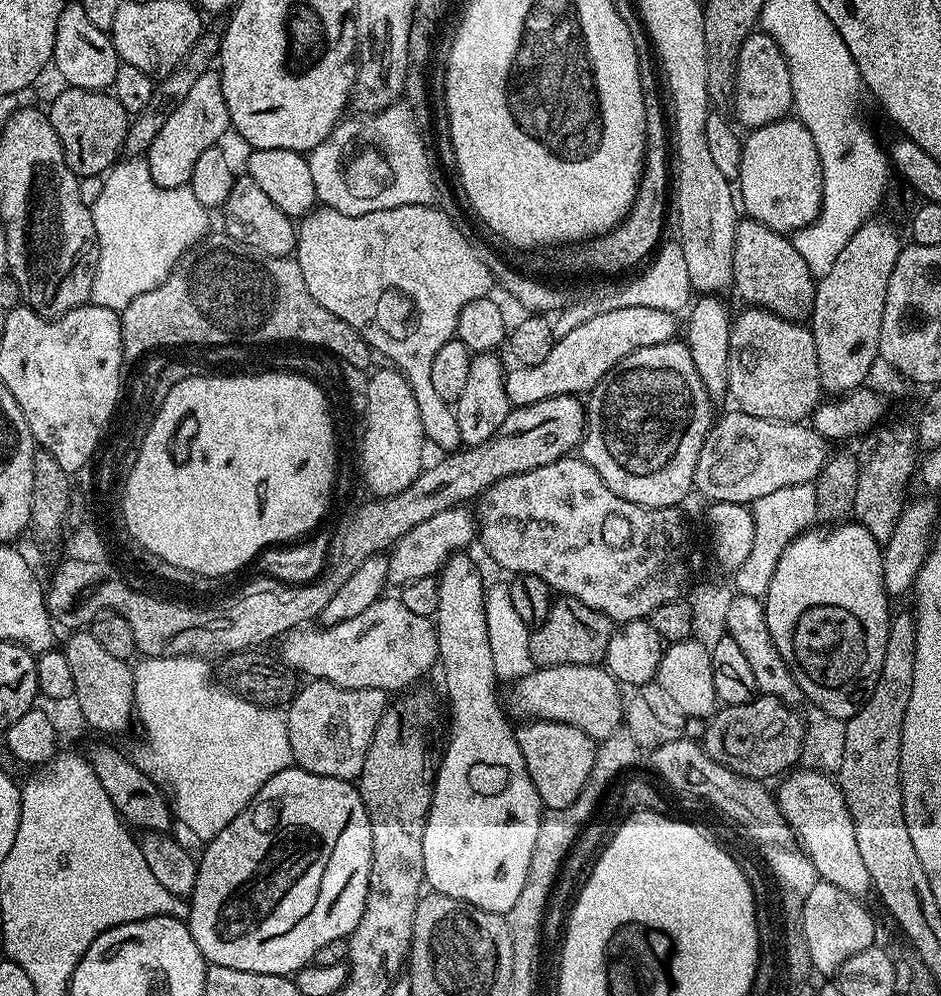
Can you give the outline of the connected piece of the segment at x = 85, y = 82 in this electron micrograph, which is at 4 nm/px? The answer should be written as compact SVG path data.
M70 2L58 14L58 30L54 34L54 50L52 51L52 64L56 72L65 81L69 88L81 88L82 90L111 89L114 82L114 74L118 74L122 61L114 50L112 37L108 32L100 32L86 10L82 10L79 2Z

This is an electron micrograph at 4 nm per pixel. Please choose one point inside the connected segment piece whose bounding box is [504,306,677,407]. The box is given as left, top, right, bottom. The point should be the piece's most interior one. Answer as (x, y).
(577, 362)

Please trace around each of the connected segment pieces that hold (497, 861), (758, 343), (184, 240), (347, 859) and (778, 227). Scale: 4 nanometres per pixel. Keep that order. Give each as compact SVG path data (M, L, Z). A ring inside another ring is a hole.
M455 554L445 561L438 573L438 610L434 617L436 637L438 638L439 667L444 667L444 688L448 691L448 716L452 725L448 728L448 745L444 748L444 757L438 760L436 768L436 785L432 788L432 805L426 822L426 834L422 838L422 858L424 859L424 879L427 887L434 892L441 892L450 898L458 898L467 904L478 906L487 912L507 914L510 906L522 894L522 886L526 886L526 874L530 870L530 858L534 854L534 841L538 839L538 826L542 815L542 805L538 798L538 790L534 790L534 782L530 782L530 774L526 770L526 762L522 758L522 750L518 750L516 728L506 711L505 705L496 697L498 681L494 674L494 654L490 654L490 638L486 634L486 610L484 594L486 583L480 577L480 568L468 557L468 554Z
M748 306L743 310L735 313L730 330L727 395L739 411L754 418L787 424L807 421L822 400L811 327L782 318L769 308Z
M124 158L112 165L104 176L104 185L102 186L102 194L98 194L98 202L91 204L92 221L94 222L94 230L96 231L96 245L98 246L98 254L96 255L96 271L92 274L92 294L91 303L98 306L106 306L110 310L121 313L126 306L130 306L130 302L134 302L134 298L138 298L138 294L146 294L146 290L154 290L168 277L172 272L172 267L193 248L195 244L199 244L205 239L208 228L209 213L198 202L198 198L194 198L191 187L182 188L163 188L154 182L154 178L150 178L150 170L148 169L148 161L144 158Z
M295 766L282 770L278 774L274 774L274 778L270 778L270 782L266 782L266 786L262 786L262 790L258 790L258 794L246 806L246 810L242 810L242 814L238 814L238 818L234 818L234 822L230 822L230 826L226 826L226 830L222 830L222 834L218 834L213 840L207 841L203 848L204 857L199 857L197 881L194 882L194 888L188 900L186 923L190 934L194 938L194 942L198 942L198 950L202 950L204 959L208 964L230 966L230 970L250 970L254 974L274 974L275 976L291 977L299 972L301 968L307 968L312 963L314 954L318 954L318 949L321 946L326 946L326 942L334 942L334 938L347 938L351 936L352 931L355 930L362 918L362 912L366 910L366 896L368 894L368 883L370 882L370 866L372 865L372 835L370 834L370 818L366 814L366 806L362 802L359 787L355 783L339 780L338 778L330 778L329 776L319 776L313 772L308 772L305 768Z
M785 118L751 129L742 143L738 200L743 211L770 230L785 234L813 224L822 206L822 166L810 130L795 118Z

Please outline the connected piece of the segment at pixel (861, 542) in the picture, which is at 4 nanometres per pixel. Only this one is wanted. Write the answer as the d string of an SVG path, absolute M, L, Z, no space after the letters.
M836 522L831 526L816 526L807 530L792 540L785 548L785 552L778 558L774 576L770 581L769 590L765 593L762 603L766 614L766 626L770 630L770 638L774 646L778 646L778 654L786 662L790 674L795 678L796 685L804 691L805 697L813 700L815 707L832 715L836 719L847 722L850 717L859 710L866 699L866 694L871 692L876 684L878 674L882 670L882 662L886 654L886 642L888 641L888 625L890 623L890 611L888 612L890 596L885 592L883 584L883 551L881 541L870 534L861 524L855 522Z

